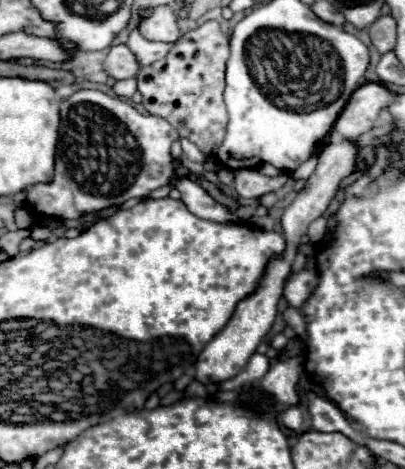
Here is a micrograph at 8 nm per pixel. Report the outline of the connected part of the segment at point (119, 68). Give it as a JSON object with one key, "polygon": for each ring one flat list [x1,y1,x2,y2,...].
{"polygon":[[126,44,110,46,104,66,106,66,106,72,110,76,114,76,116,80,136,78,138,70,142,68,142,66,138,66,138,58,134,58,134,52]]}

